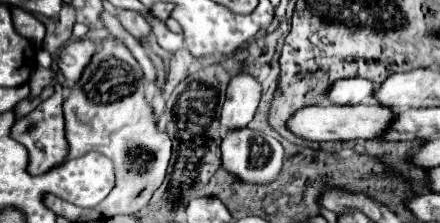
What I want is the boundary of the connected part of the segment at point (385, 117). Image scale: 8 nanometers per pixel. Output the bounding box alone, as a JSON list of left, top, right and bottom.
[286,103,392,141]

